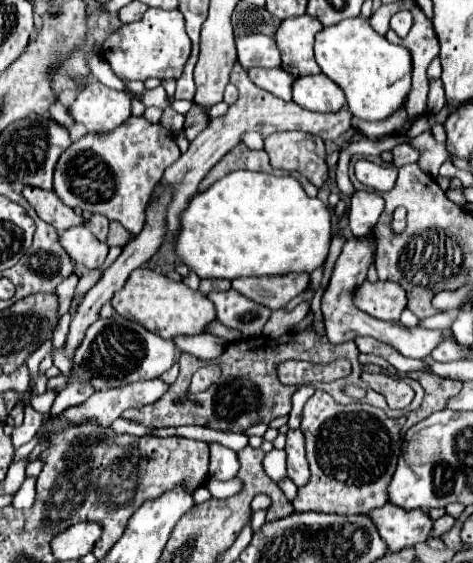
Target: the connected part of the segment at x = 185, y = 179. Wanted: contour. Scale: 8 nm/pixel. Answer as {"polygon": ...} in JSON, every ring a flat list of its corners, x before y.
{"polygon":[[236,65,232,75,230,75,230,81,238,87,238,101,234,105,230,105,230,109,226,111,224,117,218,117,218,119,212,119,208,123,208,127,190,143,188,151,174,163,166,169,162,181,170,183,174,187,174,199,168,207,168,239,172,241,174,233,176,233,176,221,178,221,178,215,180,211,186,207,188,199,198,191,198,185,200,181,204,179,204,175,230,151,234,149,234,145,242,143,242,137,244,133,250,133,250,131,256,131,260,133,262,137,268,137,276,131,304,131,304,133,310,133,310,135,318,135,322,137,324,141,330,139,330,141,338,141,342,137,346,137,346,133,352,129,352,113,348,113,348,107,344,107,340,113,312,113,310,109,304,109,300,105,296,105,294,101,282,101,278,99,276,95,268,93,268,91,262,91,258,89,252,81,248,81,248,75,246,71]]}

